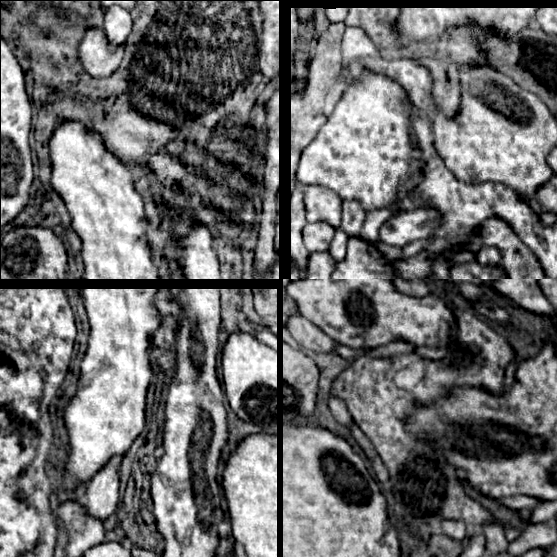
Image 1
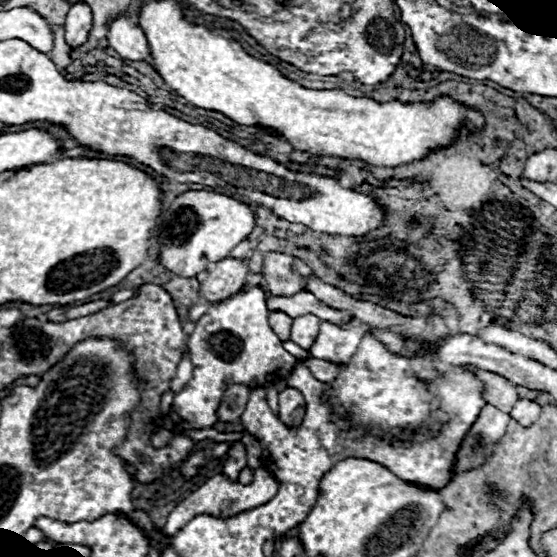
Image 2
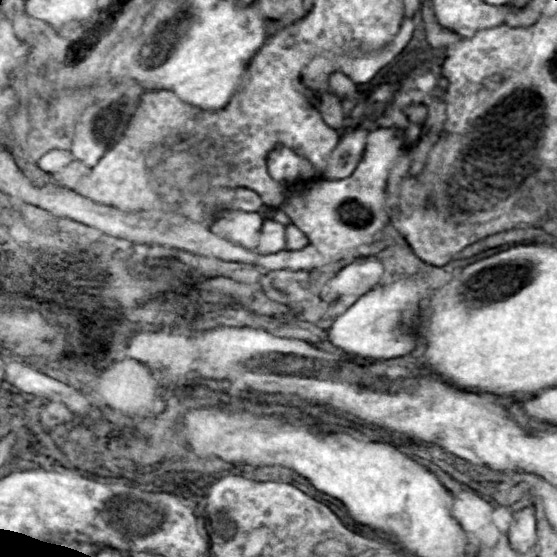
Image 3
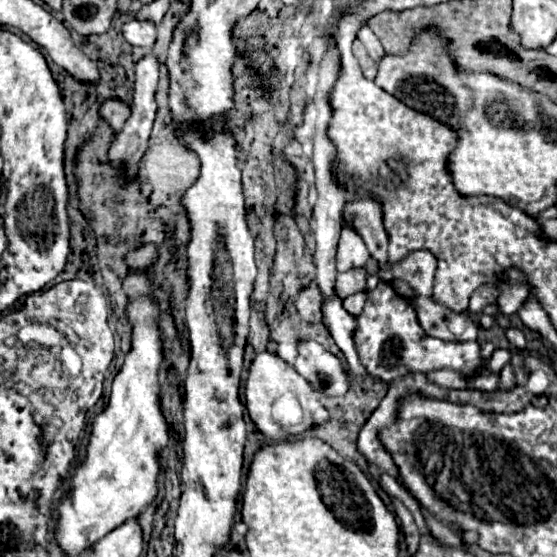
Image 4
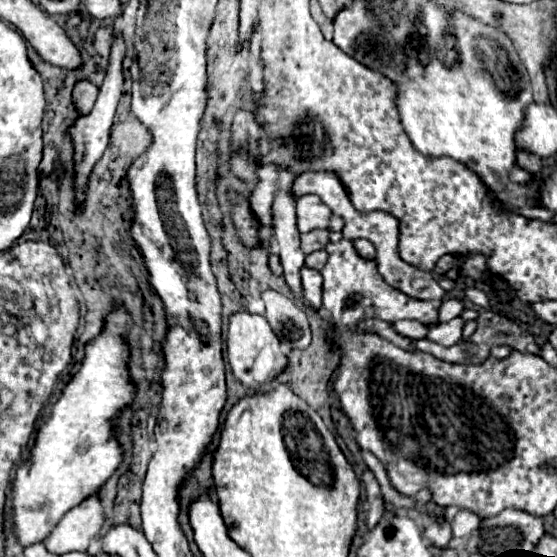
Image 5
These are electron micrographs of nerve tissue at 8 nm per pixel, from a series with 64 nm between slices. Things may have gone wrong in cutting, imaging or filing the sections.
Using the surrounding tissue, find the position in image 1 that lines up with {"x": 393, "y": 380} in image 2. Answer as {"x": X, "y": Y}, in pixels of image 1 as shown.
{"x": 343, "y": 141}

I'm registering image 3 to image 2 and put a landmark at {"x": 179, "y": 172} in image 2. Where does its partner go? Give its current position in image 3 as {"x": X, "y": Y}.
{"x": 413, "y": 374}

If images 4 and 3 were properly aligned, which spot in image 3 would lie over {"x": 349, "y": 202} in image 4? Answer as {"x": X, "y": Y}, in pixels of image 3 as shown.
{"x": 199, "y": 218}

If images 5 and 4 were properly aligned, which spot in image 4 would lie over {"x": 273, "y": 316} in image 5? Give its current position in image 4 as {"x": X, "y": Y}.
{"x": 301, "y": 360}

